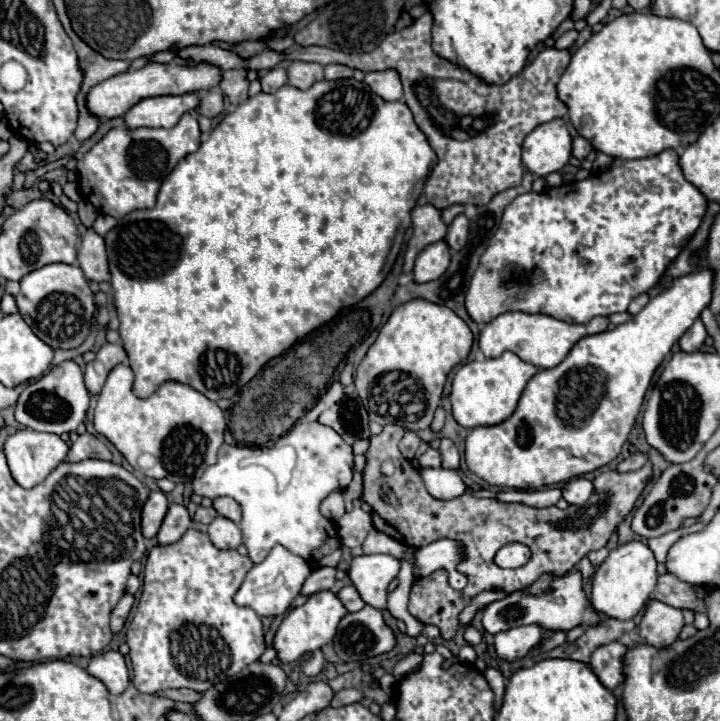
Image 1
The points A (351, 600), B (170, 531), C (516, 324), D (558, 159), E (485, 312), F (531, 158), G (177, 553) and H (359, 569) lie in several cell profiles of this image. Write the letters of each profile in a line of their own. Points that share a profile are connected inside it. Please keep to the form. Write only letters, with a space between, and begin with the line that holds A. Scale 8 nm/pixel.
A
B
C
D F
E
G
H

